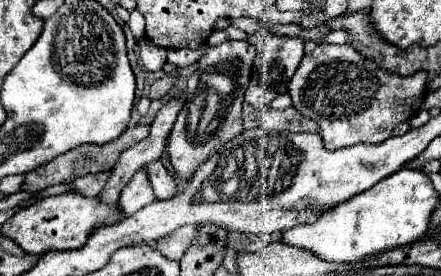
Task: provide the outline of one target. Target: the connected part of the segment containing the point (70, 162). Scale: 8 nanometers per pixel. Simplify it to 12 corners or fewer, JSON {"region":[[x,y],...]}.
{"region":[[128,128],[106,146],[78,146],[26,174],[22,192],[110,170],[148,136]]}

